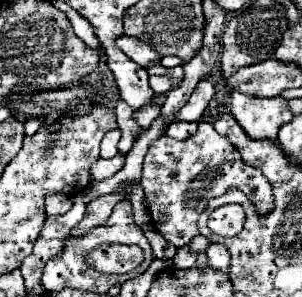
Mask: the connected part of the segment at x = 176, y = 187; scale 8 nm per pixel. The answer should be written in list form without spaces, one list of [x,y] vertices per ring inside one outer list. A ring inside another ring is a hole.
[[[200,122],[198,132],[186,140],[168,136],[154,140],[144,158],[142,188],[154,228],[176,248],[182,248],[198,234],[198,214],[202,214],[208,200],[222,196],[230,188],[240,188],[258,206],[260,214],[272,210],[270,182],[266,182],[258,168],[242,162],[230,140],[218,134],[208,122]]]

